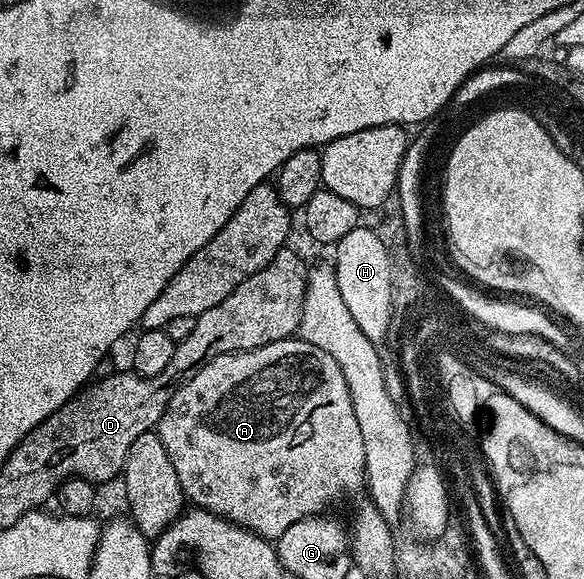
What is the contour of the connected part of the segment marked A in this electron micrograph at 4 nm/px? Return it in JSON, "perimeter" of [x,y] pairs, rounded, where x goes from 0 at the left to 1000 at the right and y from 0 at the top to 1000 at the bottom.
{"perimeter":[[[514,584],[464,591],[457,598],[432,601],[421,608],[390,608],[358,622],[312,670],[303,672],[276,724],[272,751],[293,791],[293,805],[300,805],[300,819],[312,846],[336,876],[380,891],[462,936],[476,933],[485,915],[491,915],[491,908],[505,908],[505,902],[527,891],[551,889],[558,883],[557,876],[574,869],[584,855],[604,857],[628,836],[622,743],[615,743],[615,722],[608,722],[608,701],[601,674],[594,667],[594,653],[587,653],[580,625],[574,625],[574,618],[560,611],[560,604],[546,604],[546,598],[533,598],[533,591]]]}

